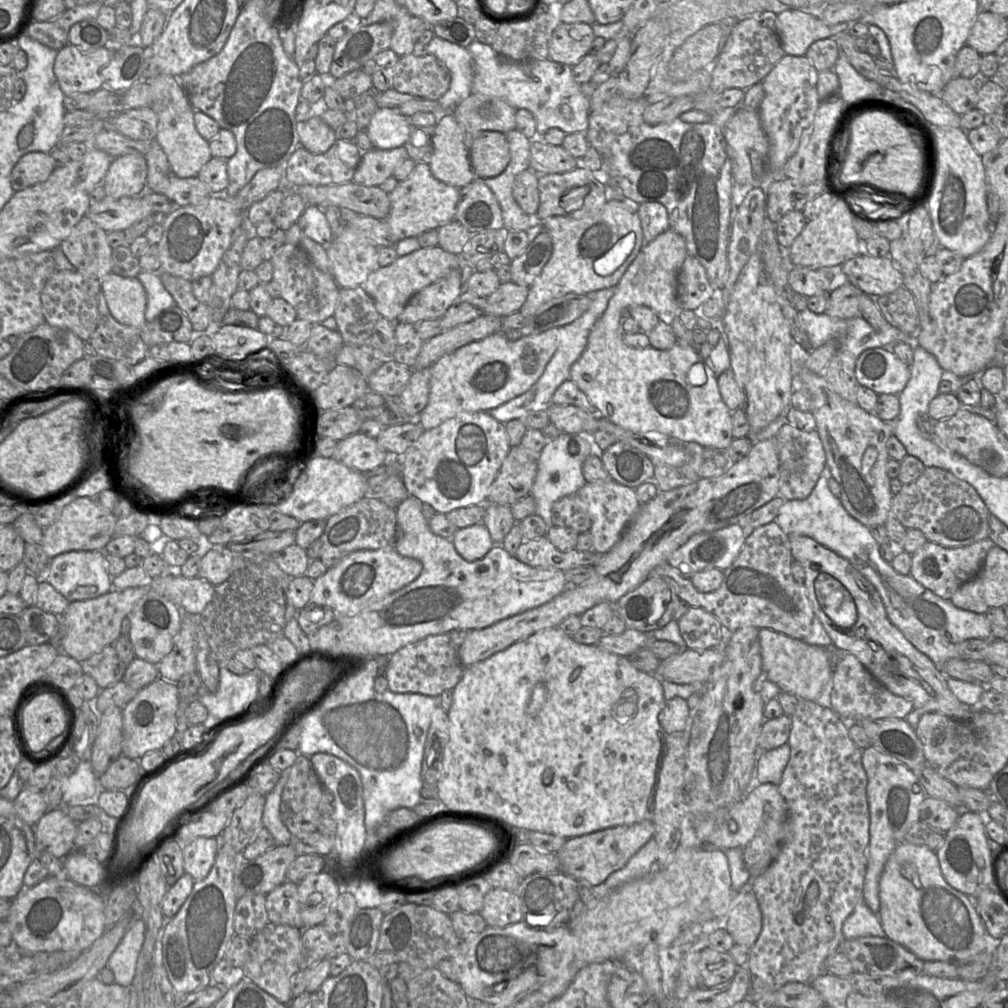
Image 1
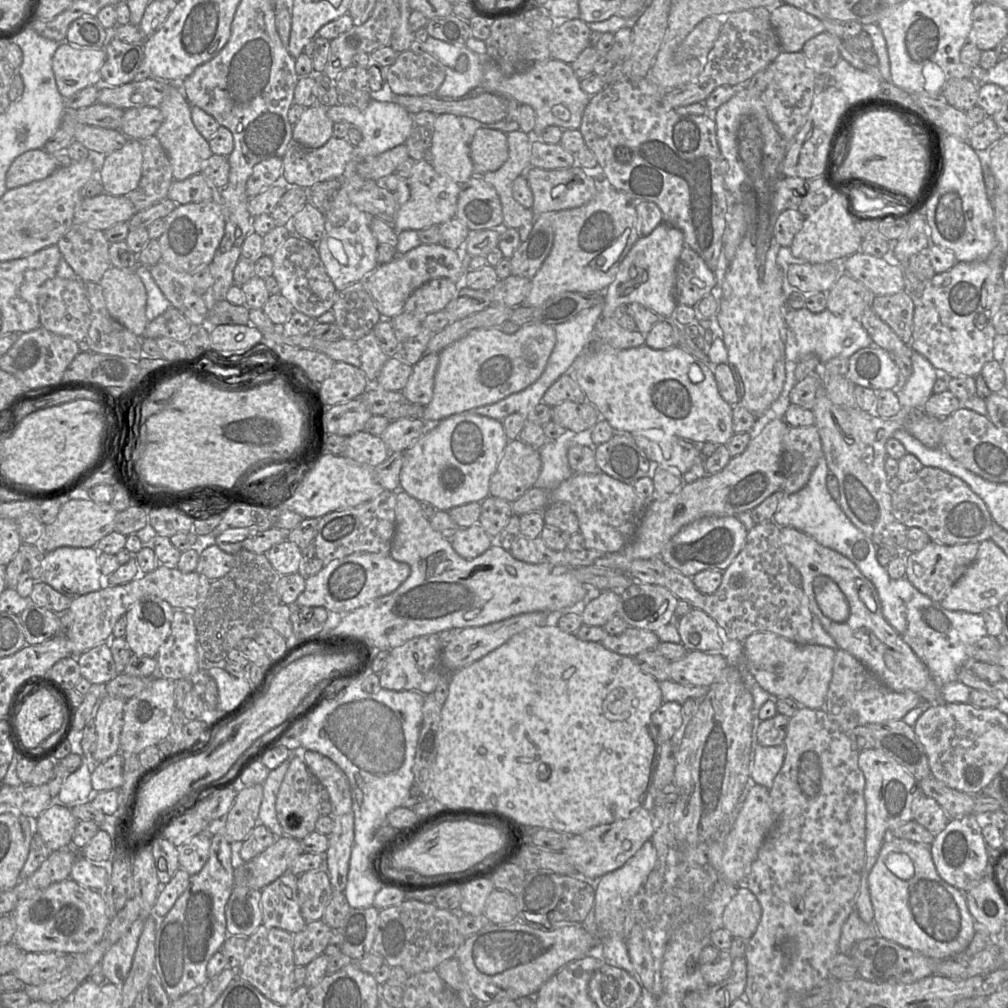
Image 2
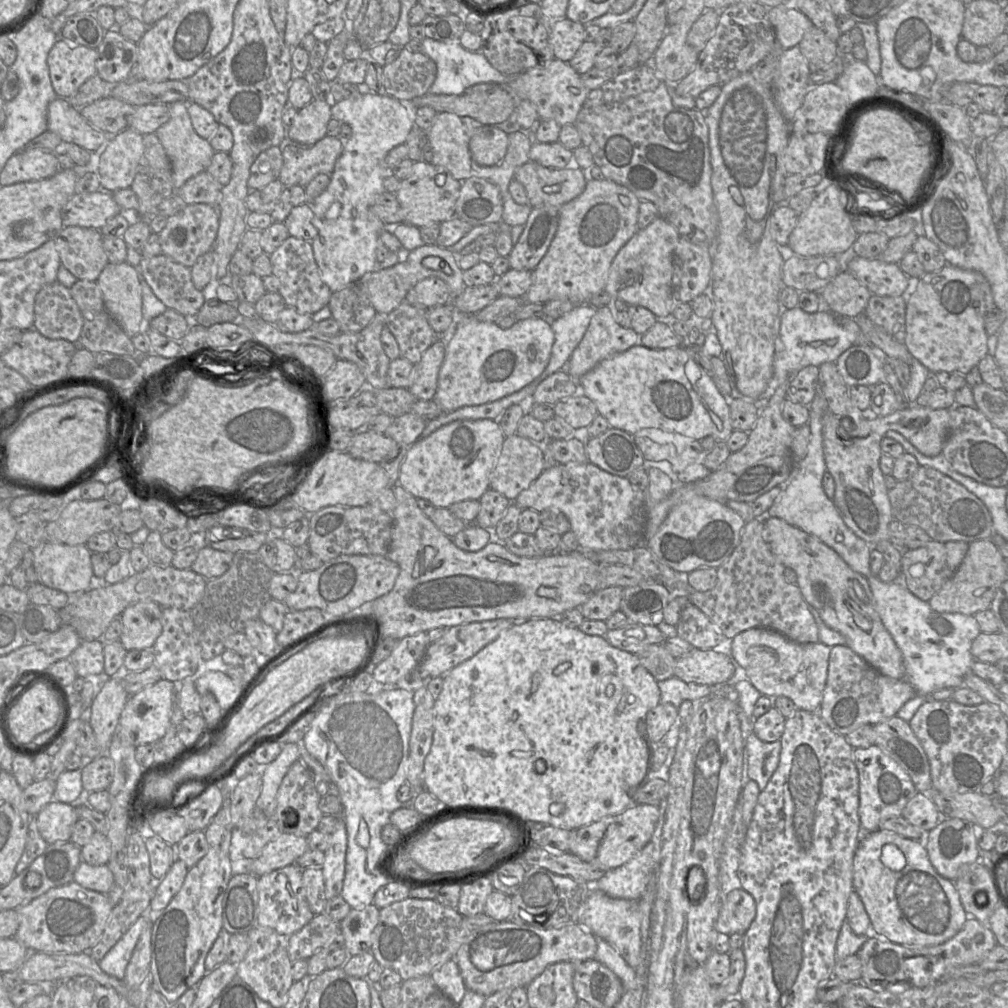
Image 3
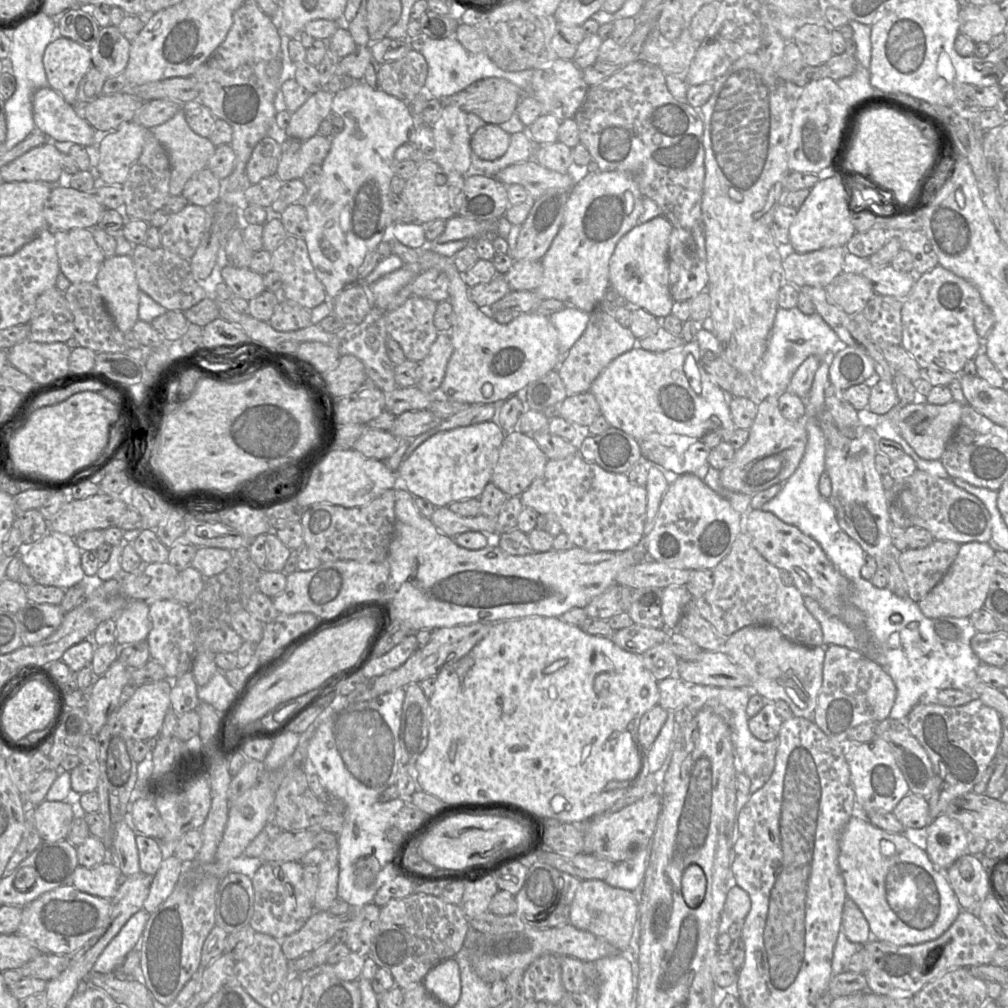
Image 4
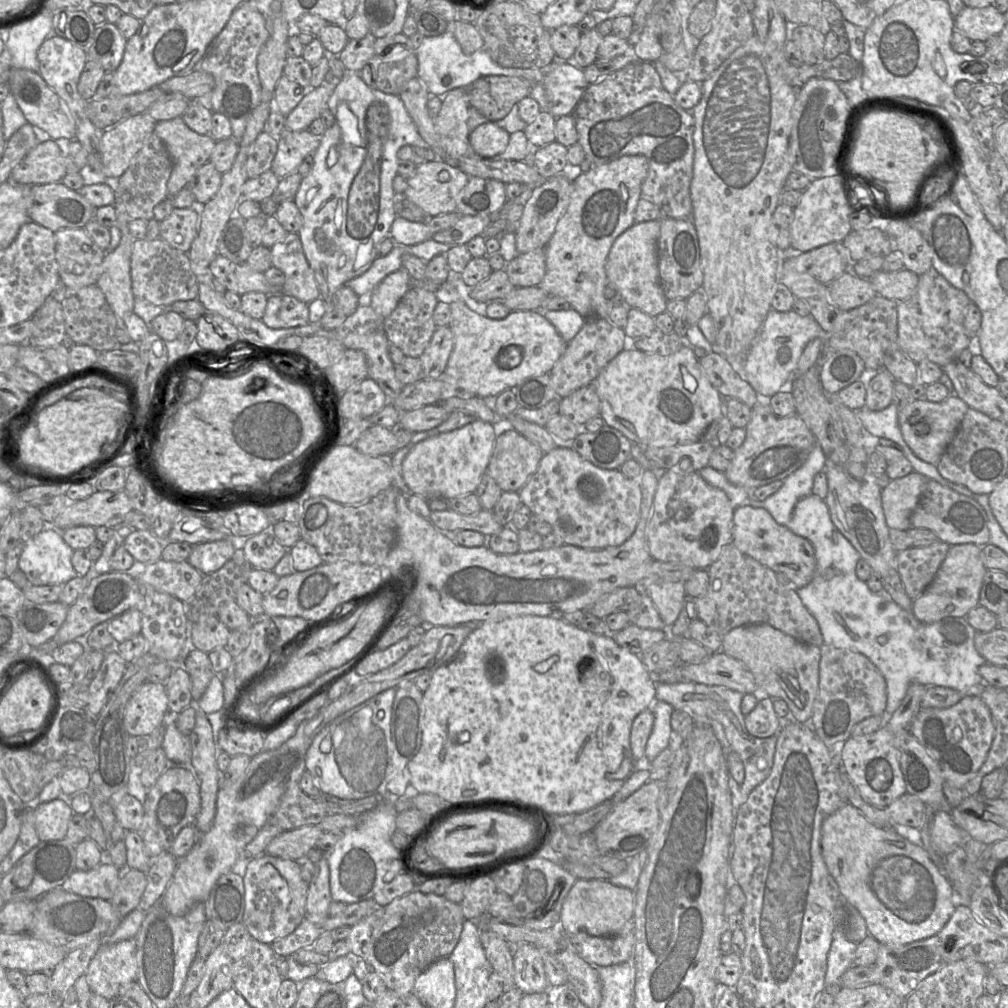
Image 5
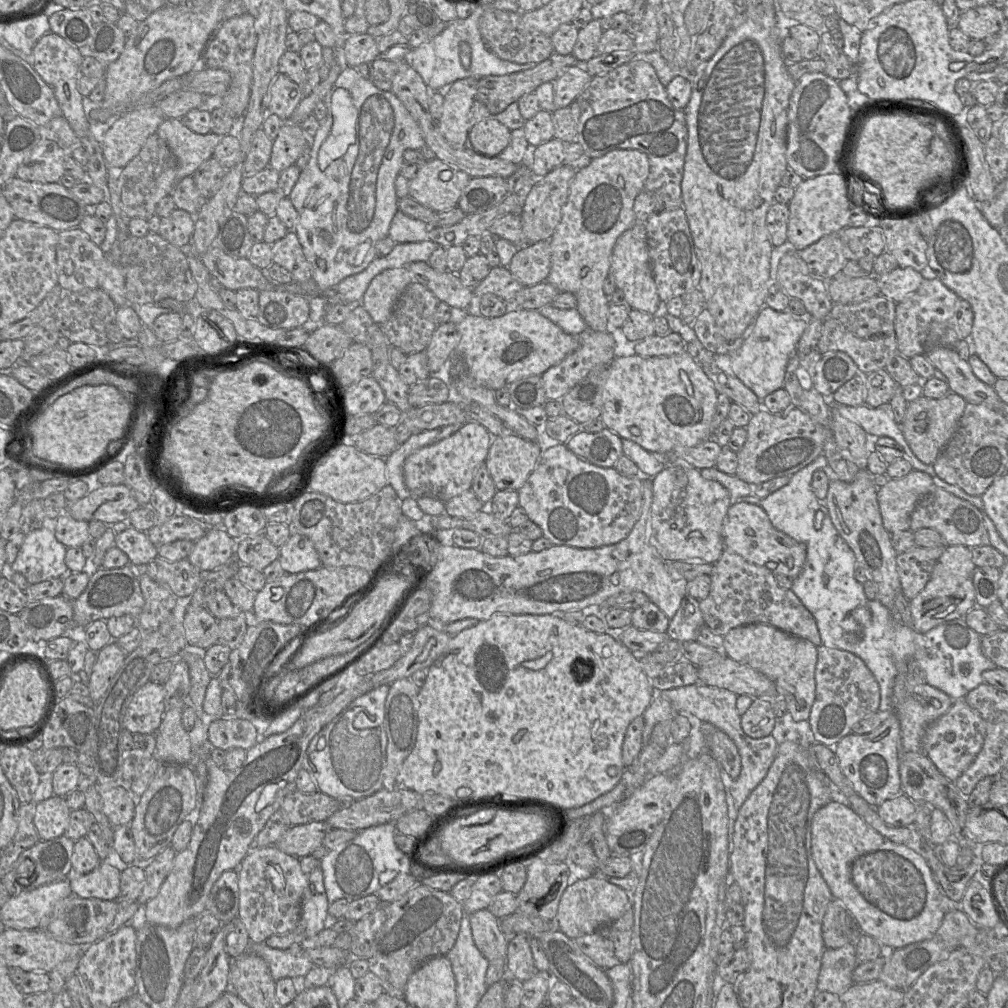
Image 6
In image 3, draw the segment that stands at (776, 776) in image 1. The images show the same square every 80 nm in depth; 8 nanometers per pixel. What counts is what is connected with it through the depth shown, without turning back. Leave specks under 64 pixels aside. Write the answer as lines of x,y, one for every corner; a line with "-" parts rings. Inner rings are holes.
752,732
744,741
744,748
747,760
746,775
756,782
762,791
778,766
781,741
763,742

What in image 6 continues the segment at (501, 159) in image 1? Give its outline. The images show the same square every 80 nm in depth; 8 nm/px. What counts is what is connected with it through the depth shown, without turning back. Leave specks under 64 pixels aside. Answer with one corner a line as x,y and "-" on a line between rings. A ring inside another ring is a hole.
493,118
477,122
468,134
468,146
484,156
498,156
509,144
511,130

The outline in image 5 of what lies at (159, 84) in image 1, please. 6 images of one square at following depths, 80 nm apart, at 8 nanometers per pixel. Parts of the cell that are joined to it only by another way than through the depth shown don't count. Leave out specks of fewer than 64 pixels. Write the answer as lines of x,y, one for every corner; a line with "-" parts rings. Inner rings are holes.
182,117
160,121
154,128
166,145
172,159
173,169
168,180
168,196
174,196
188,186
196,171
210,162
216,141
209,135
199,135
192,131

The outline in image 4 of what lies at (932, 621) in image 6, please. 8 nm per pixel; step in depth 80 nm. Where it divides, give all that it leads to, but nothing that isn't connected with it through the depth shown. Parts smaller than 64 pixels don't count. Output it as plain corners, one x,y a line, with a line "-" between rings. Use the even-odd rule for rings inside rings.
969,542
960,545
959,552
942,580
918,602
921,612
927,618
969,618
969,616
984,607
990,583
997,572
995,567
996,547
991,543

